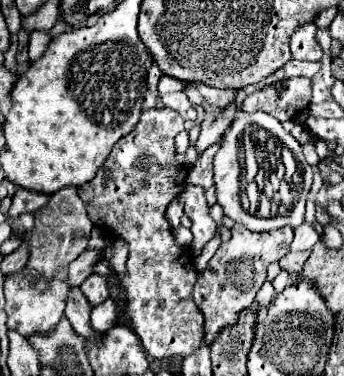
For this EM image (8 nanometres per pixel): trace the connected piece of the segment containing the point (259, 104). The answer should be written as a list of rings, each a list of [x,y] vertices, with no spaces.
[[[292,77],[250,93],[244,99],[242,109],[248,113],[266,111],[278,121],[288,121],[296,119],[296,115],[308,107],[310,99],[312,81],[308,77]]]

